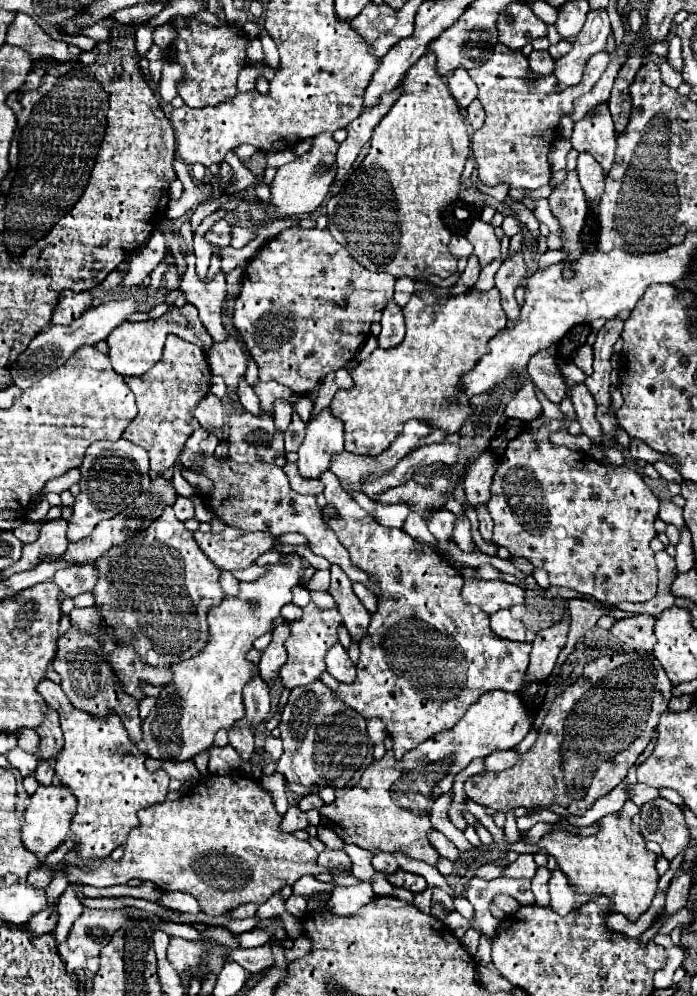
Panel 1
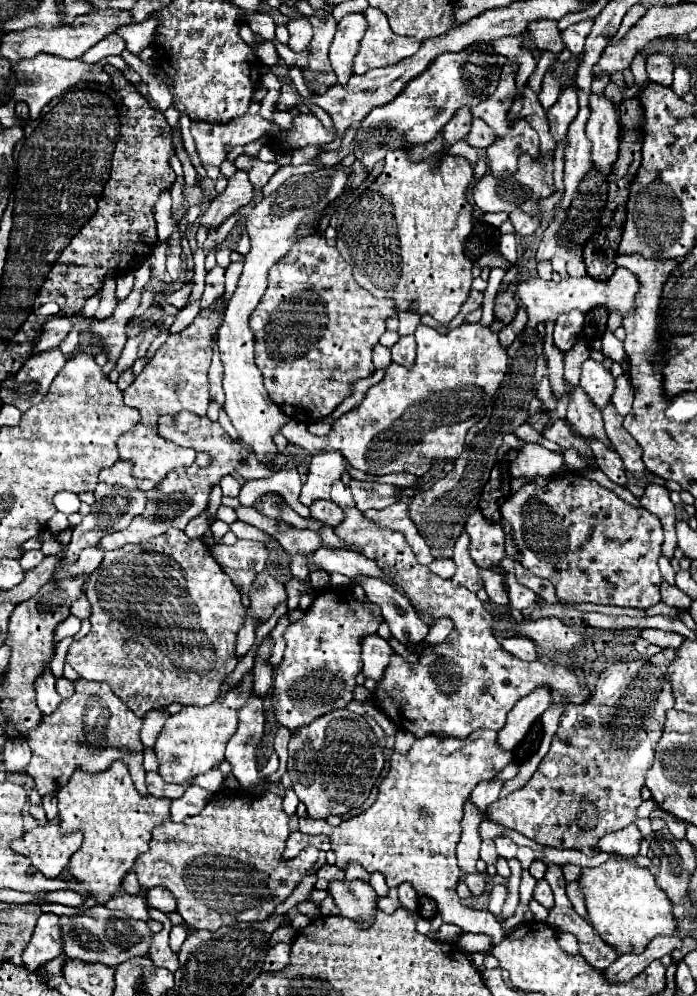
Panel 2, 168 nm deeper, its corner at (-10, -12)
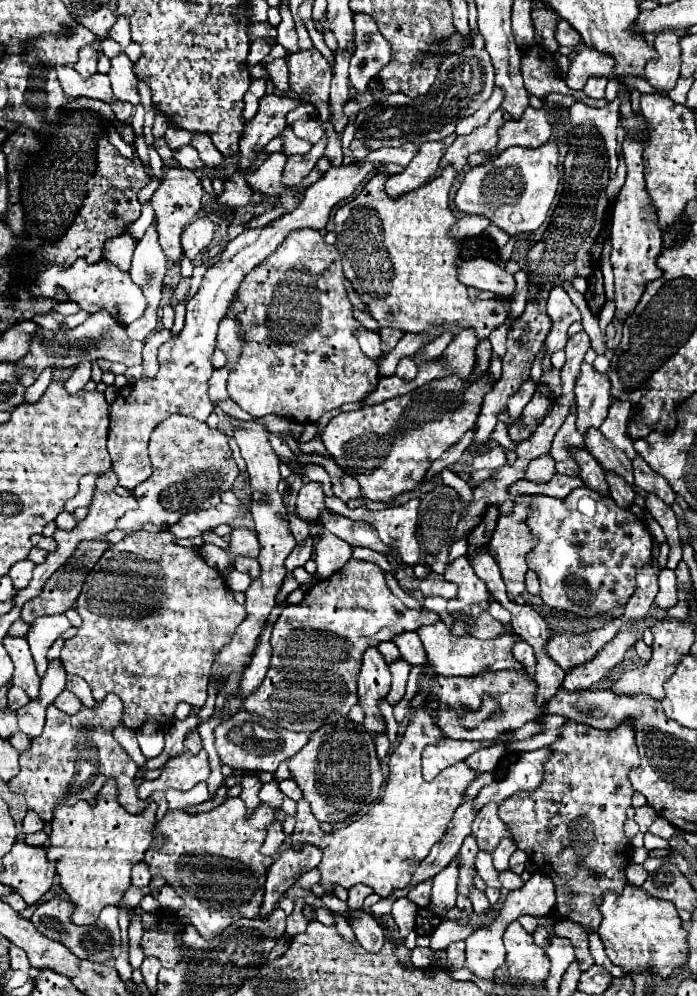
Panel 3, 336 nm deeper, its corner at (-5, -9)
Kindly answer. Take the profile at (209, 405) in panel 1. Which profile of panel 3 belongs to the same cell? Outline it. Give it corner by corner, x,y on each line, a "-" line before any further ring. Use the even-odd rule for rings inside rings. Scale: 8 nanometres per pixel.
170,415
168,419
164,419
164,423
158,423
158,427
152,431
150,437
150,461
154,469
152,477
134,489
134,497
140,503
138,509
128,511
118,519
116,527
122,531
142,529
148,523
158,529
170,529
182,515
218,505
220,493
230,489
234,479
238,477
238,465
232,457
232,449
226,443
226,435
220,429
210,429
204,421
186,415

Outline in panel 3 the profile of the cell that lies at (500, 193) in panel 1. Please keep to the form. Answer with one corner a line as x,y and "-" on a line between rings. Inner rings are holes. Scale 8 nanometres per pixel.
550,139
536,149
528,147
508,147
500,155
492,157
490,161
472,167
456,197
456,209
462,213
484,215
510,235
520,231
536,231
554,201
558,189
558,141

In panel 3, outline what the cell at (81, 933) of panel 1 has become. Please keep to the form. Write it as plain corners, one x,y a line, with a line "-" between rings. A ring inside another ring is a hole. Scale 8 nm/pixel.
50,899
50,901
42,903
42,905
38,905
38,909
30,917
30,921
34,923
34,927
42,935
46,935
52,941
58,941
58,943
66,945
80,959
90,959
90,961
104,963
114,953
120,951
120,927
118,927
120,907
104,907
104,911
100,911
100,917
98,917
96,923
82,925
82,927
72,923
72,919
70,919
72,911
74,911
74,907
70,905
70,901
66,901
66,899

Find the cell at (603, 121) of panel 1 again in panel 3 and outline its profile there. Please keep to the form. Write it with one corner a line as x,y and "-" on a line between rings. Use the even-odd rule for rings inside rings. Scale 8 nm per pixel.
592,77
584,85
584,93
592,99
604,99
604,89
606,89
608,79
606,77

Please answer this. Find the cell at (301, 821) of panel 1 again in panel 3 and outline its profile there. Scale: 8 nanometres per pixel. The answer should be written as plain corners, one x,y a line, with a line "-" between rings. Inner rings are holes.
292,845
286,847
280,857
272,863
272,867
268,869
268,879
266,879
266,893
264,893
264,901
262,901
262,909
260,909
260,917
266,917
280,901
280,897
286,893
286,889
290,885
294,885
292,881
296,881
296,875
302,875
306,871
310,871
312,867
316,867
322,859
322,851
316,845
302,845
300,849
294,849

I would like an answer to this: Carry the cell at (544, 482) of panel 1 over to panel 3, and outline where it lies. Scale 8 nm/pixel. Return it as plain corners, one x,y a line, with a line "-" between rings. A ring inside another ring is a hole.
588,487
574,489
564,499
532,495
526,523
530,527
530,535
536,537
534,549
526,555
526,563
532,571
538,573
542,585
542,601
550,607
564,609
582,617
610,613
612,609
622,607
636,589
636,573
646,567
652,557
654,541
644,521
636,517
630,509
618,507
612,497
602,499
596,491

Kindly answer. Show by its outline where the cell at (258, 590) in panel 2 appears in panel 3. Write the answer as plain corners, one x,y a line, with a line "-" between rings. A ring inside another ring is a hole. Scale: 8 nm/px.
236,557
236,561
234,561
234,567
236,567
238,571
242,571
242,573
248,573
252,581
256,579
256,575
260,575
260,565
258,565
258,561
256,561
256,559

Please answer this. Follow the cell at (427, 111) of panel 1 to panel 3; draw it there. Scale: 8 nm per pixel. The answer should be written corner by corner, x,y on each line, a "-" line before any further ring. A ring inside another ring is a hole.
380,167
380,171
376,171
374,177
366,183
362,193
336,211
334,233
336,247
342,257
344,275
352,283
360,299
370,307
370,313
380,323
380,327
394,327
406,333
422,333
428,331
430,325
442,325
444,329
474,327
478,339
484,339
508,317
506,307
498,299
469,301
466,286
458,281
460,241
450,235
450,229
458,223
458,217
448,205
448,193
456,175
456,169
444,167
440,177
410,191
408,195
400,195
400,199
392,199
384,191
384,183
390,175
388,171
384,171
384,167

